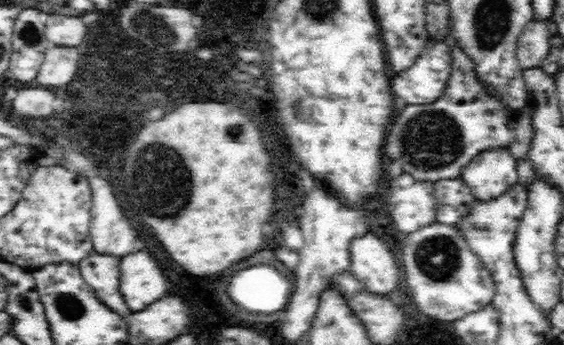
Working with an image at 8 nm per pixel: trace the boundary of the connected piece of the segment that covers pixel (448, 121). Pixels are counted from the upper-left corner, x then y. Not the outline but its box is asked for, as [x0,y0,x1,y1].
[386,44,518,180]

